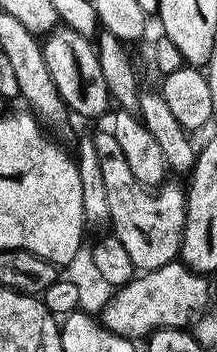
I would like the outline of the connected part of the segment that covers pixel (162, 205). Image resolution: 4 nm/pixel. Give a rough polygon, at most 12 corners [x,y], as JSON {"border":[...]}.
{"border":[[92,138],[109,226],[134,268],[175,262],[187,192],[134,182],[124,153]]}

